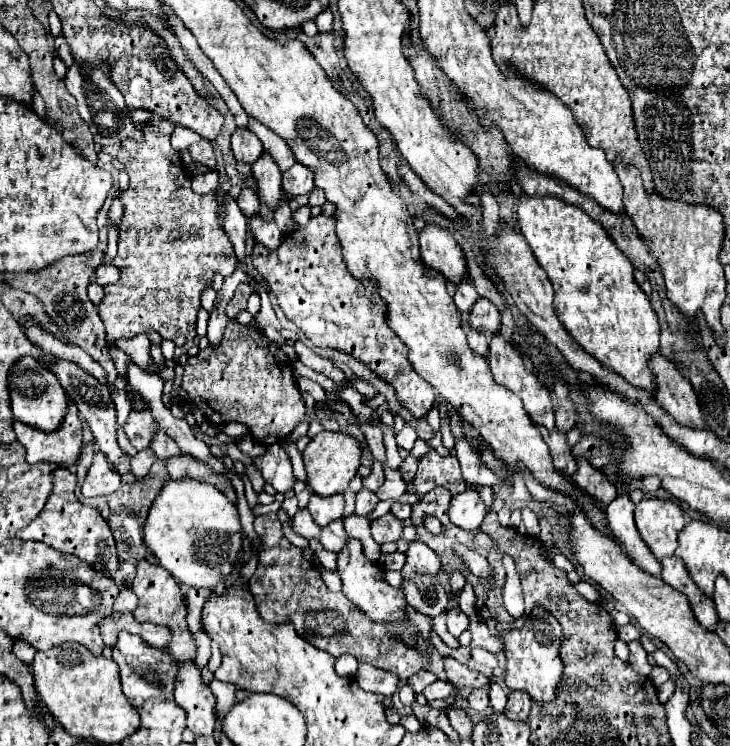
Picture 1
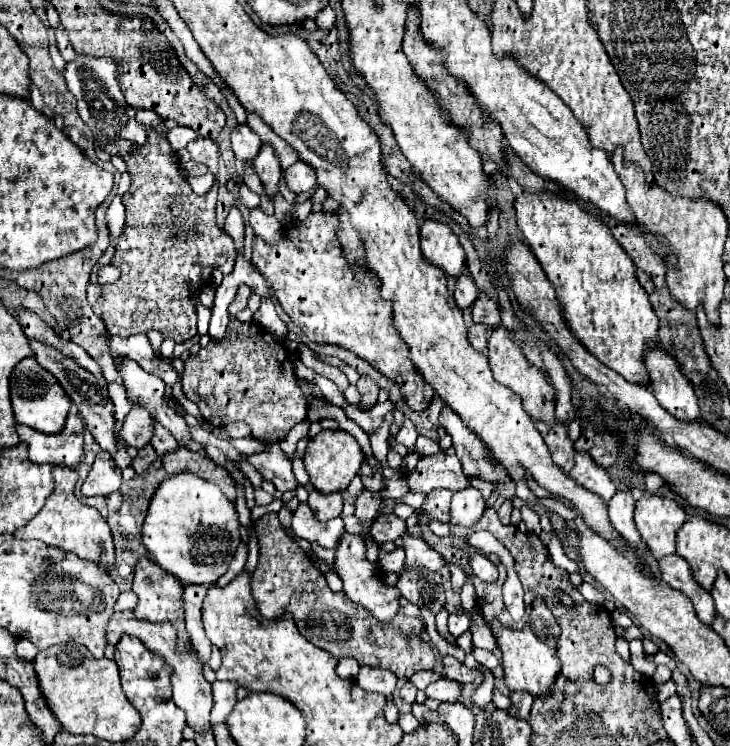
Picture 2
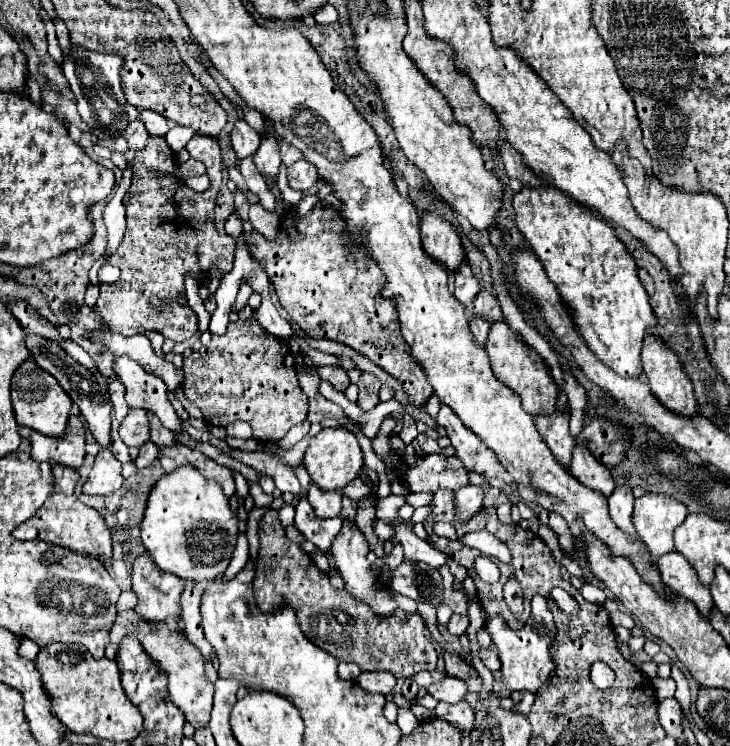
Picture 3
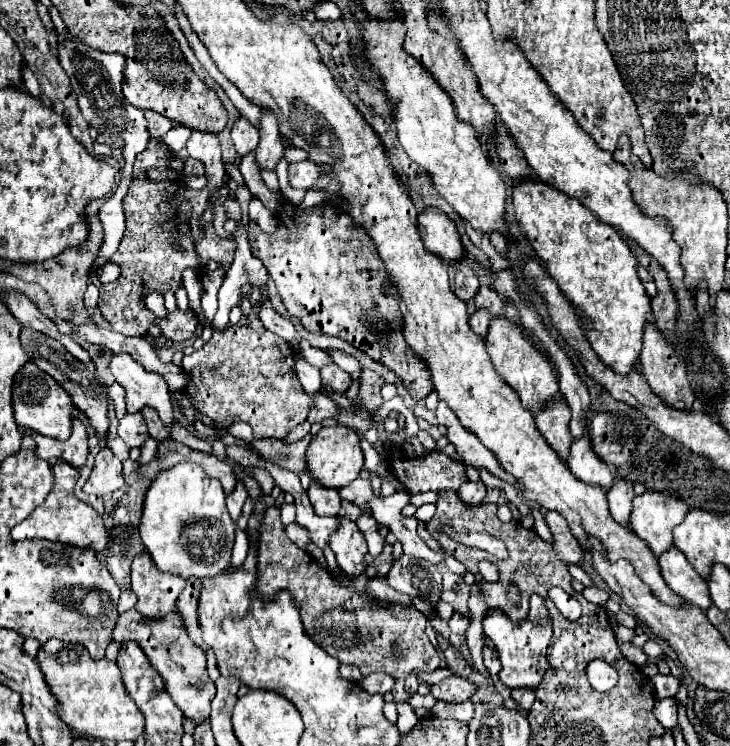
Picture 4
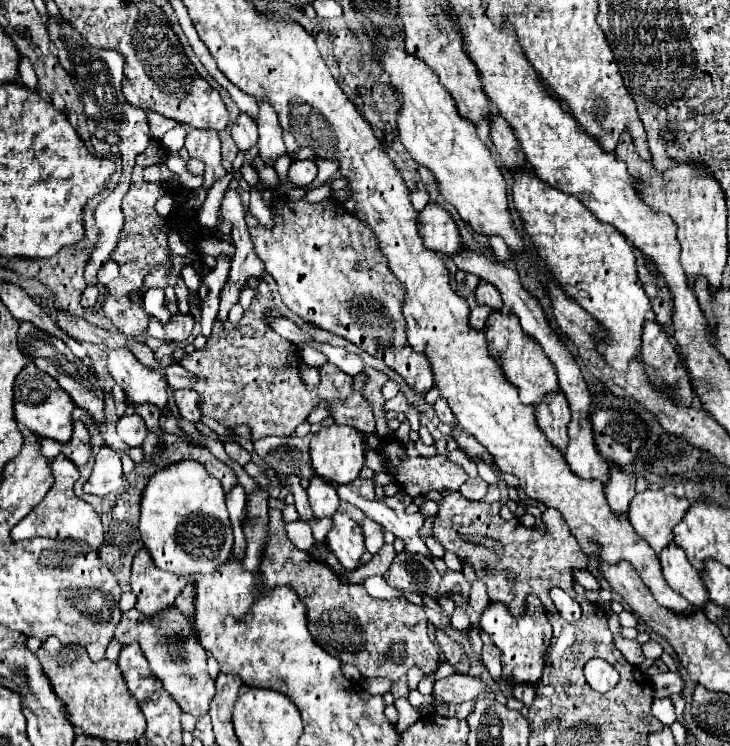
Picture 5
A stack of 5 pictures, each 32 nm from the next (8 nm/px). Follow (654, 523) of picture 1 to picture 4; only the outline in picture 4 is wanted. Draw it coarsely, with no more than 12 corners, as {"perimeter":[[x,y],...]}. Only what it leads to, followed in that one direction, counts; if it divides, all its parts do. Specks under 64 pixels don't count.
{"perimeter":[[646,490],[632,502],[632,530],[660,556],[688,502]]}

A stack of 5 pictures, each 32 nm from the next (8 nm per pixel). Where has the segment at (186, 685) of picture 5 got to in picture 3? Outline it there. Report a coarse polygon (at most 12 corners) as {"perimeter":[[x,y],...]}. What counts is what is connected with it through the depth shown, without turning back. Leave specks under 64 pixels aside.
{"perimeter":[[120,612],[110,640],[140,640],[194,726],[210,720],[214,684],[176,620],[140,626]]}

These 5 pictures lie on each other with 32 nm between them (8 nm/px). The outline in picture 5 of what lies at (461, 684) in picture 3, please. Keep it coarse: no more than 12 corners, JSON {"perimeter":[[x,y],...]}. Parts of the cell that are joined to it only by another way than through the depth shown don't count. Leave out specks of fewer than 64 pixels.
{"perimeter":[[470,674],[434,684],[444,702],[476,700],[486,684]]}

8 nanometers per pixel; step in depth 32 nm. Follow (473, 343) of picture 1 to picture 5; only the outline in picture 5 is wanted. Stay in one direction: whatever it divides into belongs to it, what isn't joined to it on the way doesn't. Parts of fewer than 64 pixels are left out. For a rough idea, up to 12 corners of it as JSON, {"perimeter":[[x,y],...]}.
{"perimeter":[[476,304],[470,312],[470,326],[484,330],[490,310]]}

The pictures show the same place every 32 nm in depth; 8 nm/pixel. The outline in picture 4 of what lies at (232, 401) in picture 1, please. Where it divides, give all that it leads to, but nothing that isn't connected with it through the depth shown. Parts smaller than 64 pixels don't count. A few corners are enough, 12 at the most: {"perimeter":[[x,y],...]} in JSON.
{"perimeter":[[268,292],[182,366],[224,428],[284,438],[312,396],[294,348],[260,322]]}

